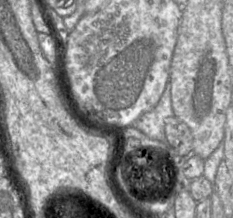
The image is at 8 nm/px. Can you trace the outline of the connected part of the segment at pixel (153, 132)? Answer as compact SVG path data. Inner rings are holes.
M168 82L158 104L149 112L143 114L132 126L151 139L166 142L165 124L169 117L174 116L171 103L171 90Z

